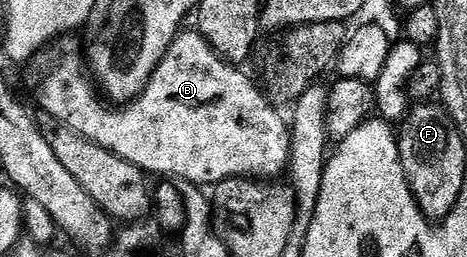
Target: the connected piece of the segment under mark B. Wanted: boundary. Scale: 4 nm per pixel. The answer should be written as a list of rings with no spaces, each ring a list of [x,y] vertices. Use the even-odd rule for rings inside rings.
[[[191,30],[181,31],[173,40],[168,48],[168,53],[162,58],[162,62],[154,70],[154,74],[148,79],[148,84],[144,87],[144,91],[136,97],[135,100],[123,105],[113,106],[111,103],[105,102],[102,99],[101,93],[98,91],[97,85],[94,83],[93,77],[90,75],[90,69],[86,63],[85,53],[82,51],[82,44],[75,39],[75,35],[69,34],[60,37],[59,40],[53,40],[48,47],[43,48],[37,56],[32,57],[27,61],[26,68],[28,73],[25,74],[24,80],[28,83],[28,88],[32,91],[32,96],[37,100],[39,111],[49,112],[58,120],[58,122],[72,131],[85,136],[90,142],[96,143],[98,146],[104,147],[108,151],[121,156],[126,162],[136,165],[141,171],[147,174],[157,172],[160,176],[177,176],[177,181],[195,184],[197,186],[215,186],[221,184],[223,180],[235,180],[237,178],[276,178],[280,171],[289,167],[288,159],[290,158],[290,146],[292,145],[292,134],[289,125],[279,116],[277,105],[273,104],[271,100],[265,95],[263,91],[251,80],[250,77],[244,73],[235,64],[227,64],[221,56],[212,50],[212,47],[205,42],[199,34],[199,31]]]

